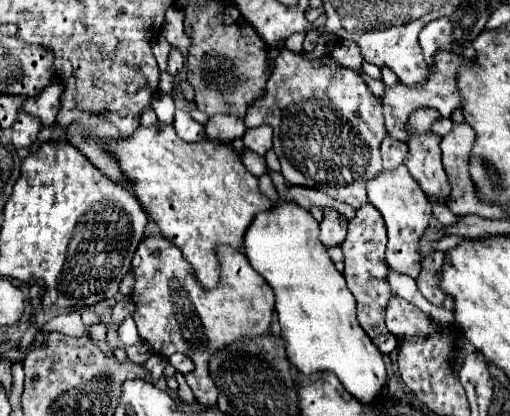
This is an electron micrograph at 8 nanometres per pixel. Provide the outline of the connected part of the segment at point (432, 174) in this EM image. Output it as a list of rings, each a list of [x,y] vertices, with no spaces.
[[[425,134],[425,170],[409,170],[409,174],[417,180],[427,198],[435,198],[445,204],[445,198],[449,198],[449,180],[441,166],[439,142],[441,136]]]

